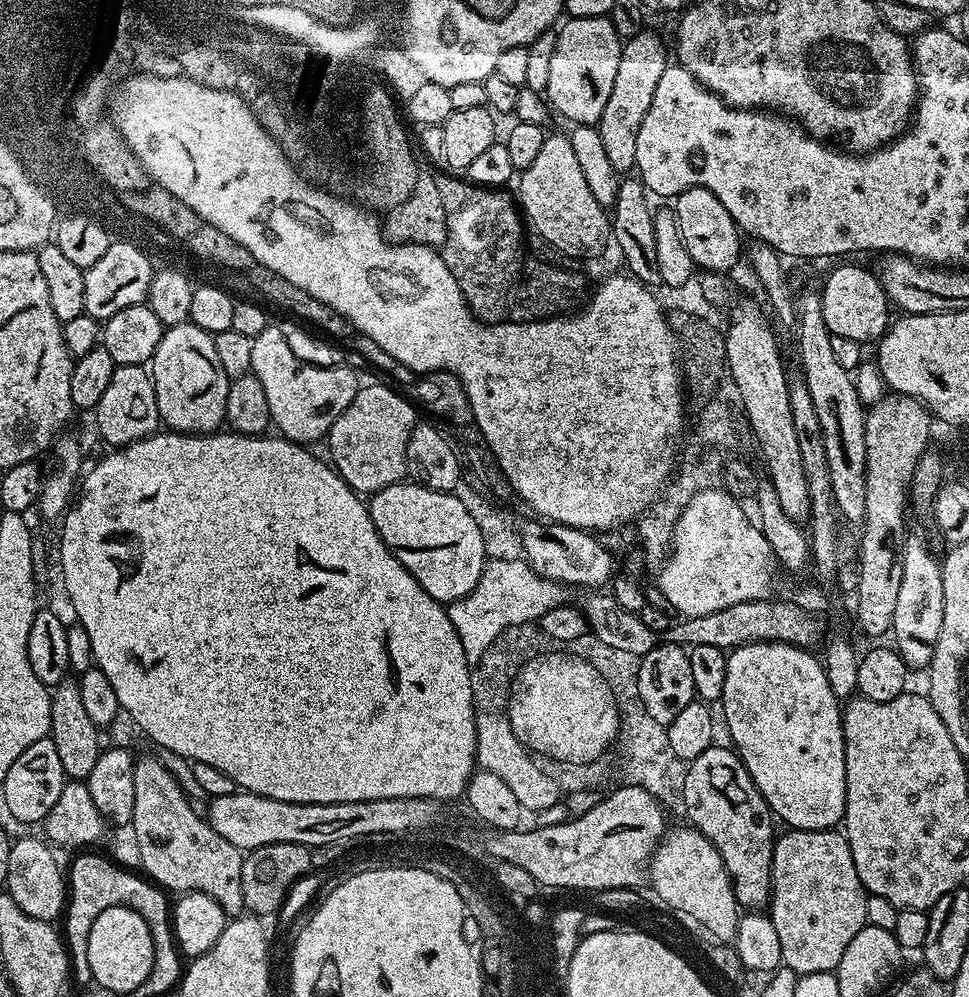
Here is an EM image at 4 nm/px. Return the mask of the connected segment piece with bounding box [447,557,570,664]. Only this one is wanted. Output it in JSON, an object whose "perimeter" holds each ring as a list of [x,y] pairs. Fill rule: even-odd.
{"perimeter":[[[493,557],[485,563],[474,590],[447,607],[448,617],[462,640],[468,662],[476,664],[506,629],[539,621],[551,609],[567,603],[568,593],[565,585],[542,577],[525,559]]]}

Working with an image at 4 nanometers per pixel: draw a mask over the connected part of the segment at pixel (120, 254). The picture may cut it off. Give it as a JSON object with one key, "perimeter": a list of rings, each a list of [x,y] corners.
{"perimeter":[[[117,239],[110,246],[110,250],[106,250],[106,254],[98,262],[94,262],[94,266],[84,269],[85,313],[103,322],[118,314],[118,310],[126,310],[126,306],[145,303],[152,285],[153,271],[153,261],[143,247],[127,240]]]}

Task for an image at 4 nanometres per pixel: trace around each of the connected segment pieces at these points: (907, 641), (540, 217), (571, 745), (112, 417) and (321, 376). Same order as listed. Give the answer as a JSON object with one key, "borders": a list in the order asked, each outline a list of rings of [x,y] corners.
{"borders":[[[[909,531],[898,548],[898,569],[902,572],[898,602],[895,603],[890,636],[896,639],[894,647],[909,669],[927,669],[934,658],[934,646],[938,646],[938,634],[942,631],[944,595],[942,594],[942,564],[918,533]]],[[[545,135],[538,158],[534,158],[534,163],[519,176],[518,204],[523,219],[550,247],[576,260],[592,260],[607,250],[610,245],[609,213],[591,193],[567,135]]],[[[583,655],[577,660],[564,660],[564,656],[548,656],[548,660],[536,660],[536,664],[528,664],[528,668],[520,672],[520,680],[516,680],[516,692],[512,692],[512,729],[518,742],[522,742],[525,748],[537,757],[549,756],[550,759],[561,760],[564,764],[592,764],[600,755],[603,757],[613,747],[620,730],[620,718],[620,711],[612,705],[612,696],[608,696],[607,678],[600,673],[595,663],[591,664]]],[[[122,364],[116,367],[106,388],[106,394],[94,409],[96,428],[108,446],[123,446],[145,440],[161,427],[158,398],[154,394],[152,373],[142,364]]],[[[270,326],[262,330],[262,334],[252,337],[254,350],[250,353],[251,375],[262,382],[262,390],[266,390],[266,402],[270,402],[270,414],[275,431],[285,440],[293,440],[295,444],[311,445],[311,440],[323,441],[328,435],[330,426],[354,402],[356,393],[360,391],[361,381],[356,381],[356,376],[347,366],[322,368],[318,365],[307,364],[300,361],[290,350],[290,345],[283,336],[283,327]]]]}

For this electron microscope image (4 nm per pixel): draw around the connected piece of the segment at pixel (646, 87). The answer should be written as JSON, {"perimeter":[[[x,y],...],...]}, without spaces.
{"perimeter":[[[651,30],[629,36],[620,45],[614,90],[610,90],[610,102],[606,102],[606,110],[602,110],[602,118],[598,121],[606,155],[618,173],[628,174],[636,167],[638,130],[642,126],[642,118],[646,118],[646,110],[650,110],[650,101],[654,98],[658,81],[669,66],[669,49],[668,52],[664,49],[661,38]]]}

